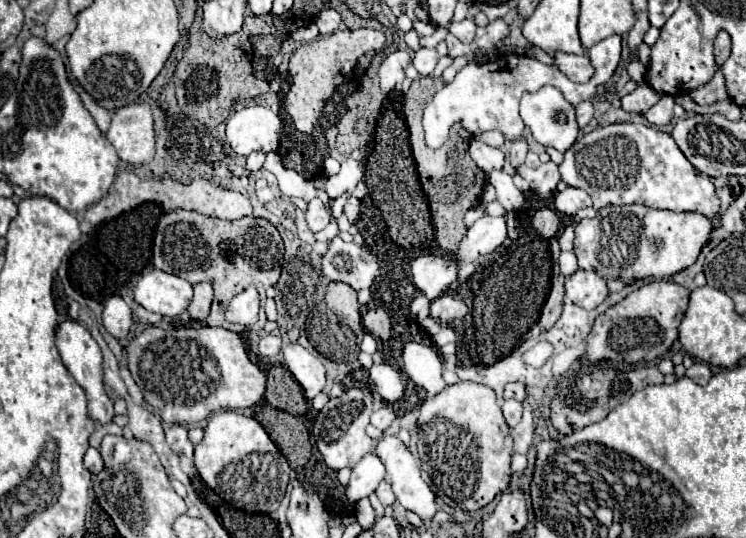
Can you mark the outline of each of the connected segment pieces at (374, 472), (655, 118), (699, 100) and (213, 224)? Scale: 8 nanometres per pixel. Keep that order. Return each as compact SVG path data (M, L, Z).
M367 453L353 469L351 473L351 483L347 485L347 499L351 503L369 497L371 493L375 493L377 485L383 481L385 477L385 467L381 463L381 459L375 453Z
M663 95L647 113L645 113L645 119L651 123L651 125L657 125L657 127L663 127L663 125L669 125L673 121L673 97L671 95Z
M717 71L717 73L713 75L713 79L711 79L705 87L699 87L699 89L691 91L689 97L691 97L691 101L697 103L697 105L711 105L711 103L715 103L715 101L727 99L729 93L727 93L722 72Z
M175 209L159 219L153 241L153 265L165 273L179 275L189 283L209 281L215 289L215 301L207 325L243 331L241 325L225 321L229 301L245 287L257 287L265 297L265 287L279 281L283 263L283 241L279 231L265 219L241 217L237 221L223 221L195 211Z

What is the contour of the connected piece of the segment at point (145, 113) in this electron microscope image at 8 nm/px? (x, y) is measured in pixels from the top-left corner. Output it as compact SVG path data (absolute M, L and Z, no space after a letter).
M133 103L117 109L107 139L117 149L121 161L129 165L149 163L155 155L151 107L147 103Z

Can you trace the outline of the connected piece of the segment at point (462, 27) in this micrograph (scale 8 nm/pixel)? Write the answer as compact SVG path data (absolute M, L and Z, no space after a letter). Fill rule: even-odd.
M471 17L459 21L459 23L451 23L449 31L463 43L471 43L475 39L475 23Z

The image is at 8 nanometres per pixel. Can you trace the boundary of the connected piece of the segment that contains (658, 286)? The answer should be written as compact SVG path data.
M655 281L639 287L595 319L593 329L585 339L587 349L579 357L579 361L583 359L585 365L597 365L601 361L641 365L663 357L677 339L677 325L681 323L687 303L689 289L677 283Z

